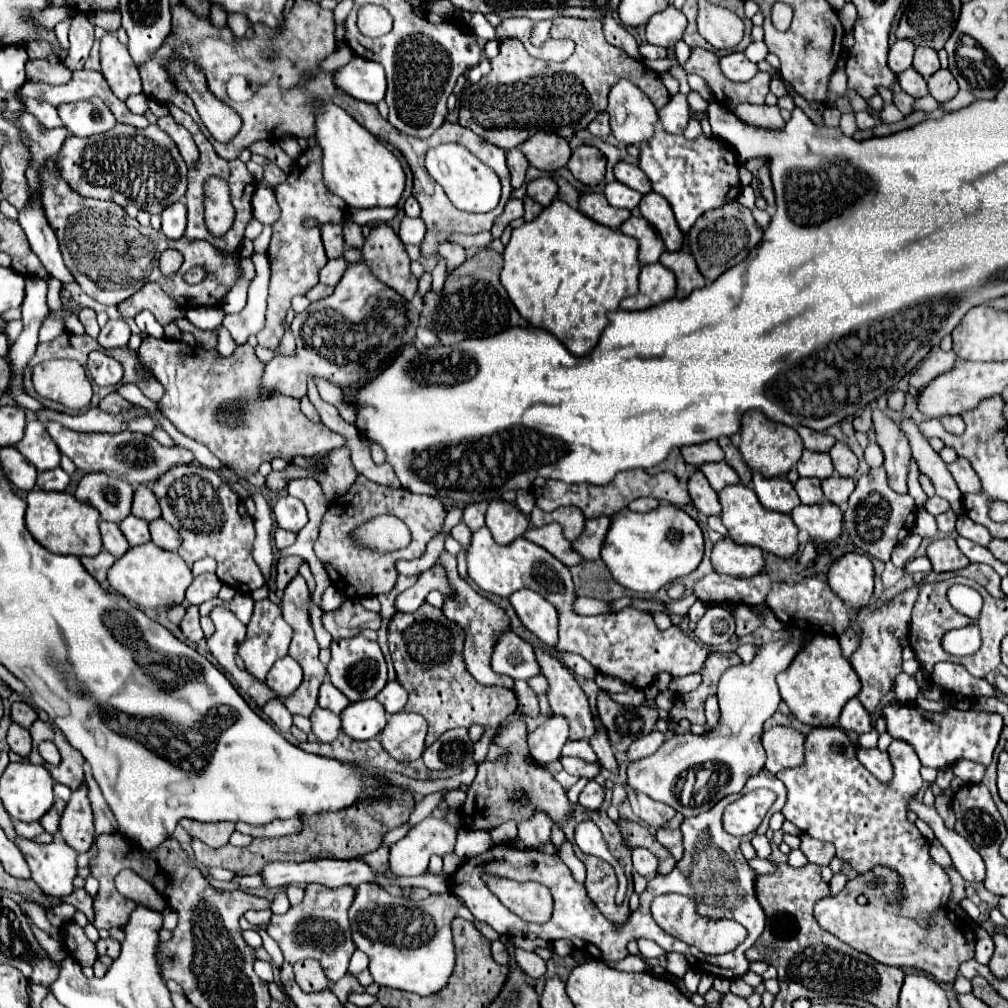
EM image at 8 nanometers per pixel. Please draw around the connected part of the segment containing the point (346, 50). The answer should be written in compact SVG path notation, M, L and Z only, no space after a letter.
M345 45L343 48L335 51L326 59L324 59L320 64L320 70L322 70L322 72L335 71L344 66L344 64L350 62L352 56L354 56L354 52L348 45Z

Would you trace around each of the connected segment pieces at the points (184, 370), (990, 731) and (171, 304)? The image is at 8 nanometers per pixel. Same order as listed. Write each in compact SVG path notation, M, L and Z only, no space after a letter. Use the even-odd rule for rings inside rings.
M146 336L138 350L140 362L154 372L158 382L166 388L162 398L160 412L188 438L204 444L210 448L214 456L218 456L224 464L242 470L242 472L256 472L262 462L268 462L276 456L280 458L318 458L326 456L330 450L340 448L346 444L344 436L328 430L324 424L310 422L300 412L300 402L290 396L268 396L262 398L258 390L260 376L264 364L254 356L254 348L248 344L238 346L232 356L220 356L216 350L206 350L202 346L188 346L184 342L174 342L168 338L152 338Z
M884 704L880 716L886 720L886 732L894 740L908 742L918 754L922 766L944 768L952 766L956 760L972 760L988 766L992 762L994 748L1000 738L1004 723L998 714L984 714L974 710L948 708L946 712L926 712L916 704L902 704L894 710L894 704ZM896 726L896 728L894 728Z
M156 282L142 286L138 290L138 294L134 294L126 302L122 302L118 306L118 310L120 310L122 318L136 318L136 314L140 314L142 310L150 310L162 326L184 316L184 310L170 296L166 296L164 290Z

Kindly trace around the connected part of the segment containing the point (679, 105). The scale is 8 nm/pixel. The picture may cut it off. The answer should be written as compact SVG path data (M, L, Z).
M674 94L670 102L658 112L660 124L670 134L682 134L688 124L688 102L684 94Z

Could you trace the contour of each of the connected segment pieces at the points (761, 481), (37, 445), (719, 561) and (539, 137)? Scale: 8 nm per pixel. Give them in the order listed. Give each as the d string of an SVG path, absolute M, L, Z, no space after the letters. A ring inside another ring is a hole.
M754 472L752 488L758 494L758 500L762 502L762 506L766 510L790 514L800 504L800 498L798 498L794 486L784 476L764 478L762 474Z
M28 422L24 430L24 438L16 444L16 448L40 472L58 468L60 464L60 450L58 446L54 446L52 438L46 434L46 428L42 422Z
M730 538L714 544L712 566L718 574L732 578L752 578L764 570L762 550L756 546L740 546Z
M546 132L534 134L534 138L528 138L518 148L528 158L528 162L540 170L552 172L552 170L566 166L570 160L568 142L556 134L546 134Z

